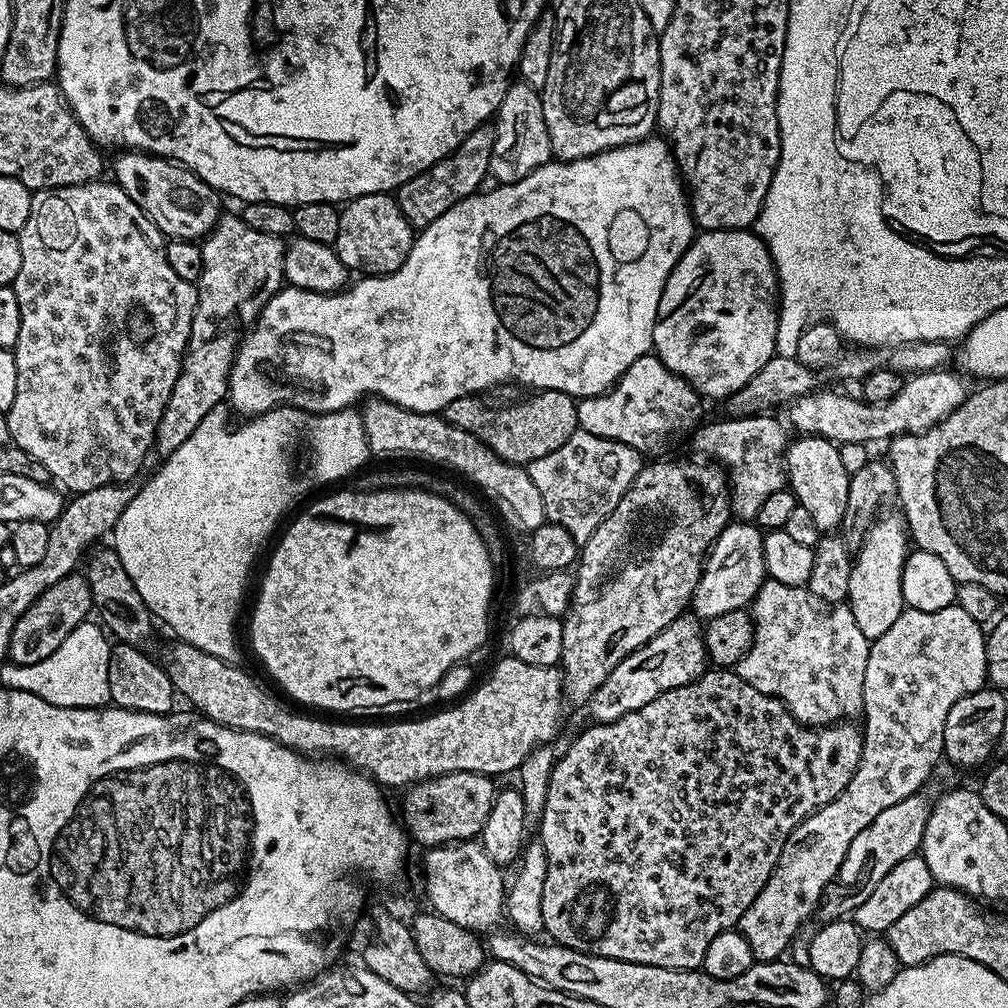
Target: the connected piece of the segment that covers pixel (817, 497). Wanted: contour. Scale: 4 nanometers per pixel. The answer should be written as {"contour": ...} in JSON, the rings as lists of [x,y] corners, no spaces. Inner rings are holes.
{"contour":[[[804,434],[796,439],[789,443],[784,454],[787,483],[796,495],[797,505],[814,517],[814,526],[818,526],[822,534],[835,533],[844,523],[846,494],[850,494],[850,468],[844,465],[844,456],[840,453],[843,451],[824,436]]]}

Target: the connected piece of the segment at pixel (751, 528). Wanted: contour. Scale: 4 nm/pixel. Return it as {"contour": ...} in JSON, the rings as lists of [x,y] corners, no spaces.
{"contour":[[[730,522],[708,549],[698,586],[690,601],[691,611],[697,617],[711,618],[730,610],[747,609],[765,579],[764,537],[761,529],[752,522]]]}

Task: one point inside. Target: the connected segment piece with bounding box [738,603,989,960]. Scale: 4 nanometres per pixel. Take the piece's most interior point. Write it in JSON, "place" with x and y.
{"place":[927,661]}

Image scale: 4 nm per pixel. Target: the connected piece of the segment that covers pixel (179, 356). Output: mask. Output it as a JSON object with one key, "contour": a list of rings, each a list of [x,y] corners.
{"contour":[[[101,178],[91,184],[33,191],[30,218],[26,218],[26,226],[22,226],[18,234],[22,246],[22,267],[18,270],[18,278],[10,286],[18,294],[18,310],[22,310],[22,330],[18,330],[18,342],[14,349],[18,362],[18,395],[14,398],[14,406],[10,406],[6,413],[8,435],[11,443],[26,450],[30,458],[42,462],[49,477],[57,485],[65,484],[60,486],[72,494],[98,490],[98,486],[107,484],[135,481],[148,451],[153,451],[162,412],[166,410],[166,402],[170,402],[174,382],[178,382],[198,302],[196,284],[178,278],[178,274],[174,274],[174,269],[170,267],[170,262],[166,262],[166,237],[159,226],[141,210],[134,198],[130,198],[130,194],[126,194],[126,190],[122,190],[115,182],[107,184],[106,180]]]}

